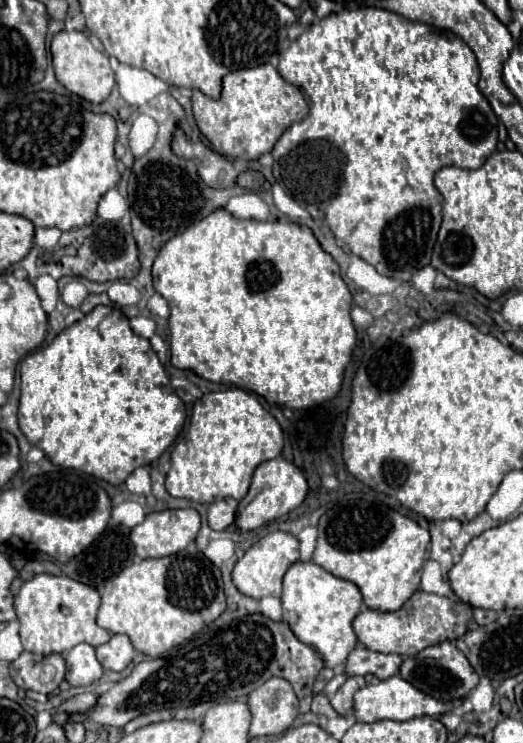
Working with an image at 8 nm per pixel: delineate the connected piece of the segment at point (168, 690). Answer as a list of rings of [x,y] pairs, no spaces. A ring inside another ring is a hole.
[[[246,615],[216,631],[202,631],[172,649],[166,657],[138,663],[126,679],[98,697],[98,705],[88,717],[104,727],[124,727],[134,717],[150,711],[192,707],[206,701],[244,699],[270,677],[286,679],[294,687],[296,697],[302,699],[312,695],[316,675],[322,667],[322,657],[310,645],[296,639],[284,621],[272,621],[264,615]]]

